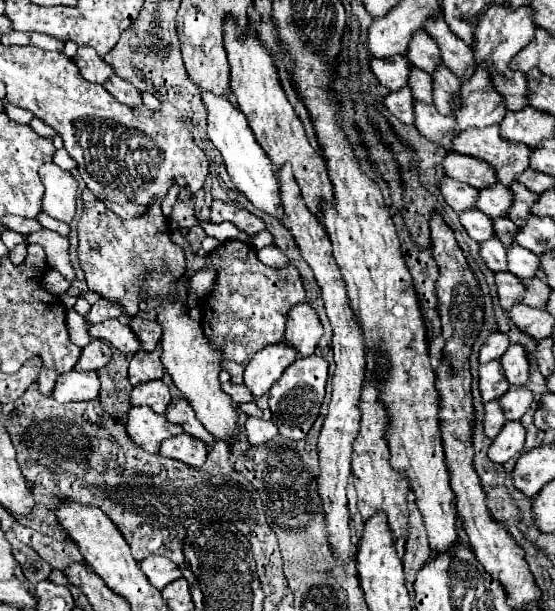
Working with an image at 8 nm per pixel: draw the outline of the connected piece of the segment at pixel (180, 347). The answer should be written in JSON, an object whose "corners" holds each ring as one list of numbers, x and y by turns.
{"corners":[[170,300,160,302,156,306,156,322,162,326,162,364,172,376,174,384,180,388,180,392,188,398,190,406,194,408,198,420,206,426,208,432,216,436,216,440,234,442,234,430,238,426,238,412,234,410,230,398,222,394,218,374,222,370,222,352,214,350,208,342,208,338,202,332,202,326,198,320,192,320,188,316,188,302]]}

